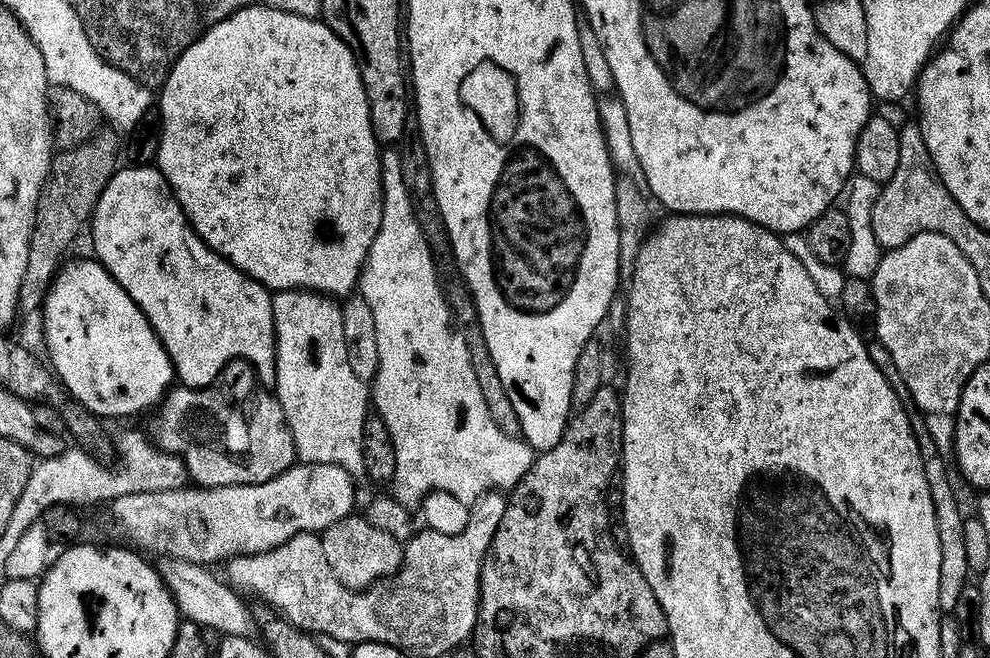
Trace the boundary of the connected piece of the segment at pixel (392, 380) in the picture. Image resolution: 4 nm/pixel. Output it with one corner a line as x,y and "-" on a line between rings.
388,146
381,151
380,173
384,191
382,226
378,226
378,234
360,272
358,292
370,306
374,330
378,330
375,411
386,422
394,442
395,472
390,492
410,510
419,507
424,497
435,490
448,492
470,506
487,492
514,488
532,465
536,453
521,437
508,436
498,429
478,390
463,331
448,332
454,313
448,307
442,284
440,288
436,260
432,257
433,245
416,220
406,182
402,182
402,162
395,147

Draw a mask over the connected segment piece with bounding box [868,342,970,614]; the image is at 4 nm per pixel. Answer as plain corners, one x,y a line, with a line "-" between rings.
879,342
868,344
870,362
882,370
886,382
890,382
890,390
898,394
898,402
902,402
902,410
910,418
910,426
914,430
914,438
918,442
918,450
922,454
922,466
926,474
926,486
930,486
930,498
934,502
934,518
938,522
938,547
942,549
942,566
938,566
938,602
940,611
944,614
955,613
958,606
958,594
962,594
965,584
969,583
970,573
966,562
966,537
964,535
965,513
960,513
960,500
952,489
952,480
948,477
946,458
938,454
938,446
934,446
934,438
930,438
930,430
926,430
924,421
925,413
920,411
919,406
910,398
910,389
906,382
902,382
902,374
898,374
898,366
894,366
894,358
890,358
890,350

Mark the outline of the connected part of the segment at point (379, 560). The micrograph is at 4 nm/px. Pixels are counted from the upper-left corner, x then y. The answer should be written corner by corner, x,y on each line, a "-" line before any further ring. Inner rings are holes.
351,514
326,526
319,533
319,538
326,562
330,570
334,570
334,578
338,578
338,582
348,588
371,588
373,584
395,576
396,571
404,565
404,544
378,530
378,526
370,526
368,517
364,514

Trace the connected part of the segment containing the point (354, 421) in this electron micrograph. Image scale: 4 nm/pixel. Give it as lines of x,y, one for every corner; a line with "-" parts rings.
291,288
272,292
272,313
276,335
276,383
274,399
282,406
282,414
290,426
294,438
297,461
310,463
333,463
344,467
351,474
364,470
364,447
362,430
364,417
369,415
368,392
365,381
350,370
346,354
346,342
342,342
342,318
340,304
319,292

